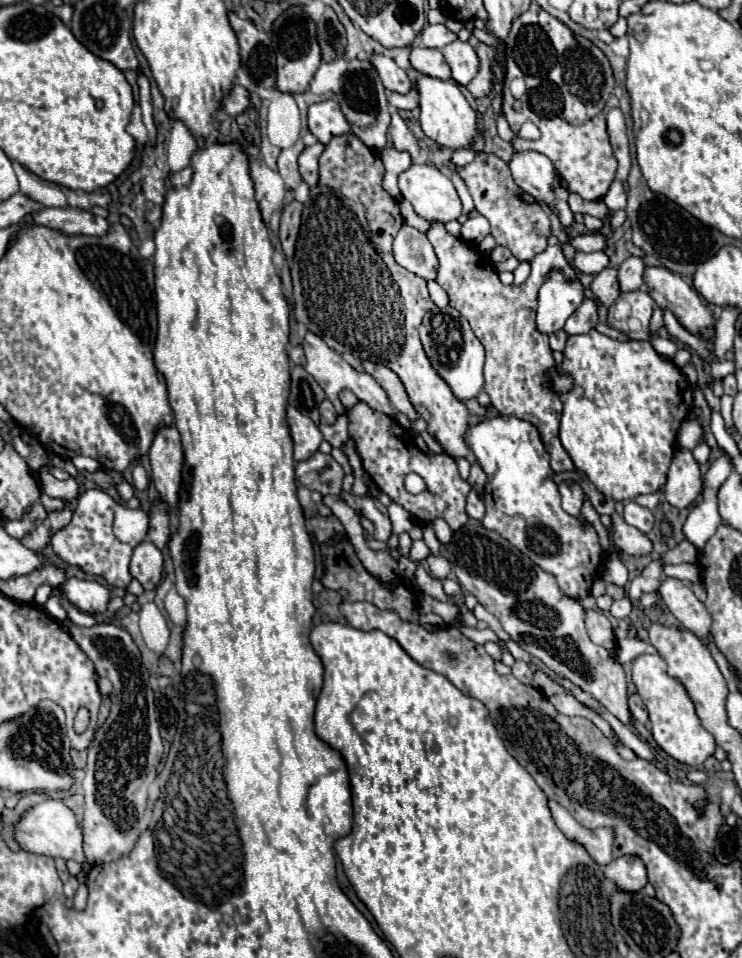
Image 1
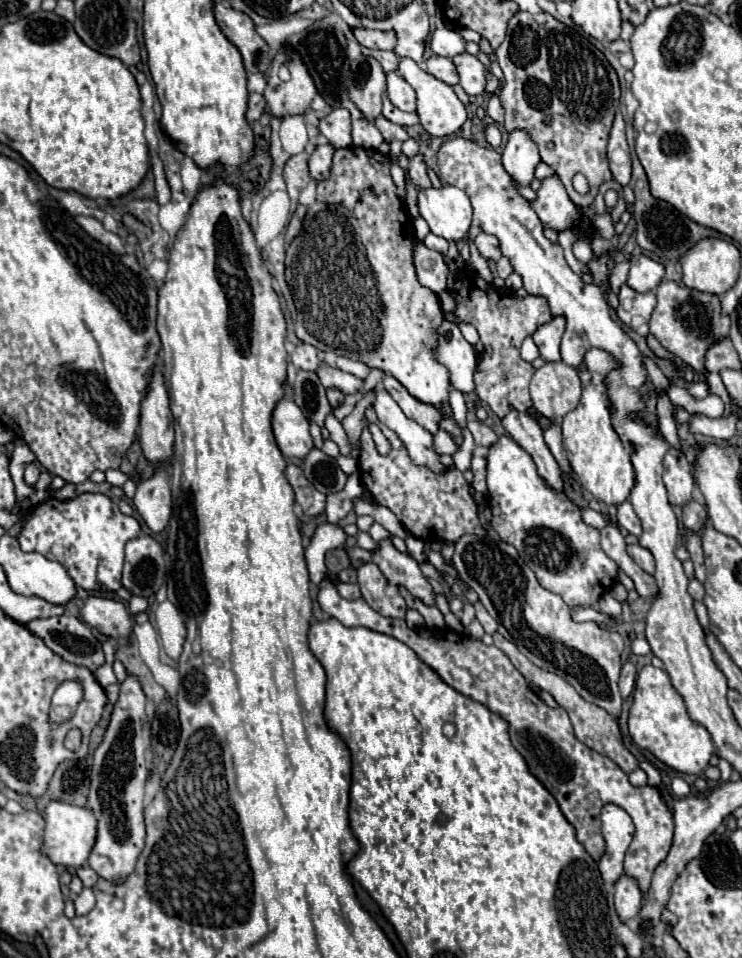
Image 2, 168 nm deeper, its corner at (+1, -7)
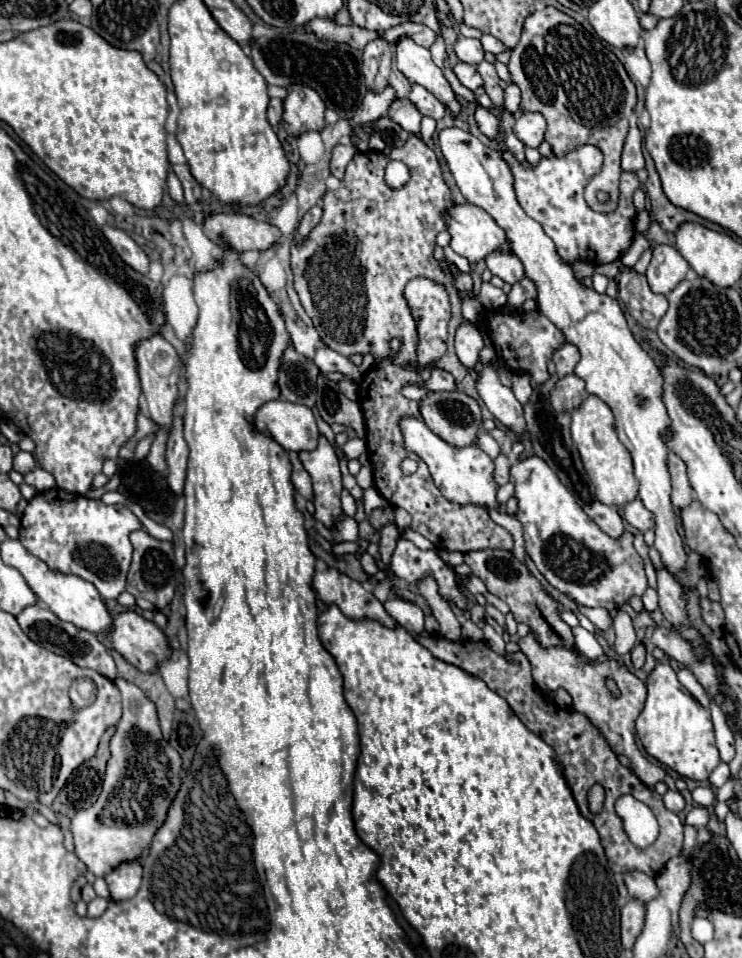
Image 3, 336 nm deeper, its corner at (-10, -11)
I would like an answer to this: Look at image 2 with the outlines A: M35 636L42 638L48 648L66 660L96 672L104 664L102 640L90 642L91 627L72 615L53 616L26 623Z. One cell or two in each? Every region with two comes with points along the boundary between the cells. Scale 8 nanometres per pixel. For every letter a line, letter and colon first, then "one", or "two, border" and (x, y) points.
A: one

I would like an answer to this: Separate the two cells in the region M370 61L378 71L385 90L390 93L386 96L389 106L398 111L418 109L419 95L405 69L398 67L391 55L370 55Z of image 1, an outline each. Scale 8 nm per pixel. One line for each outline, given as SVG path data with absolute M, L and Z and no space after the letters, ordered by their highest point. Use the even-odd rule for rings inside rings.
M370 55L370 61L378 71L379 78L381 78L386 91L400 93L401 95L410 93L413 86L410 77L405 69L398 67L391 55Z
M412 86L410 93L401 95L400 93L390 92L386 98L389 106L398 111L413 111L414 109L418 109L419 95L415 90L415 86Z

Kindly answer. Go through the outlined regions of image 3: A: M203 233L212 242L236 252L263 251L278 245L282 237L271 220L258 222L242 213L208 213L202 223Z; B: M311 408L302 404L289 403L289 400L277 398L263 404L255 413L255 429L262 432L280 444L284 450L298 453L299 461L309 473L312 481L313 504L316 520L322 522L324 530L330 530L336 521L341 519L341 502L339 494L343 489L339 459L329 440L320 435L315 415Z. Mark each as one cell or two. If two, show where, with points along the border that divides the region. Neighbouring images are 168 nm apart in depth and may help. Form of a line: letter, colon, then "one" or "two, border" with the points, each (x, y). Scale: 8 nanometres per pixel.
A: one
B: two, border (319, 434), (317, 444), (313, 449), (297, 452)

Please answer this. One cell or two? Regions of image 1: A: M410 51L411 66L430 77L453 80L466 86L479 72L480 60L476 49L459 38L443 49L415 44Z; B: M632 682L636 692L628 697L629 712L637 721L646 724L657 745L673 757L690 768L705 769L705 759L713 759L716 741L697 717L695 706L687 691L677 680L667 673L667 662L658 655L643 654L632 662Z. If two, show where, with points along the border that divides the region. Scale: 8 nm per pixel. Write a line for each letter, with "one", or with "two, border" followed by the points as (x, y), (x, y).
A: two, border (440, 49), (450, 69), (452, 79)
B: two, border (636, 691), (646, 709), (647, 724)

